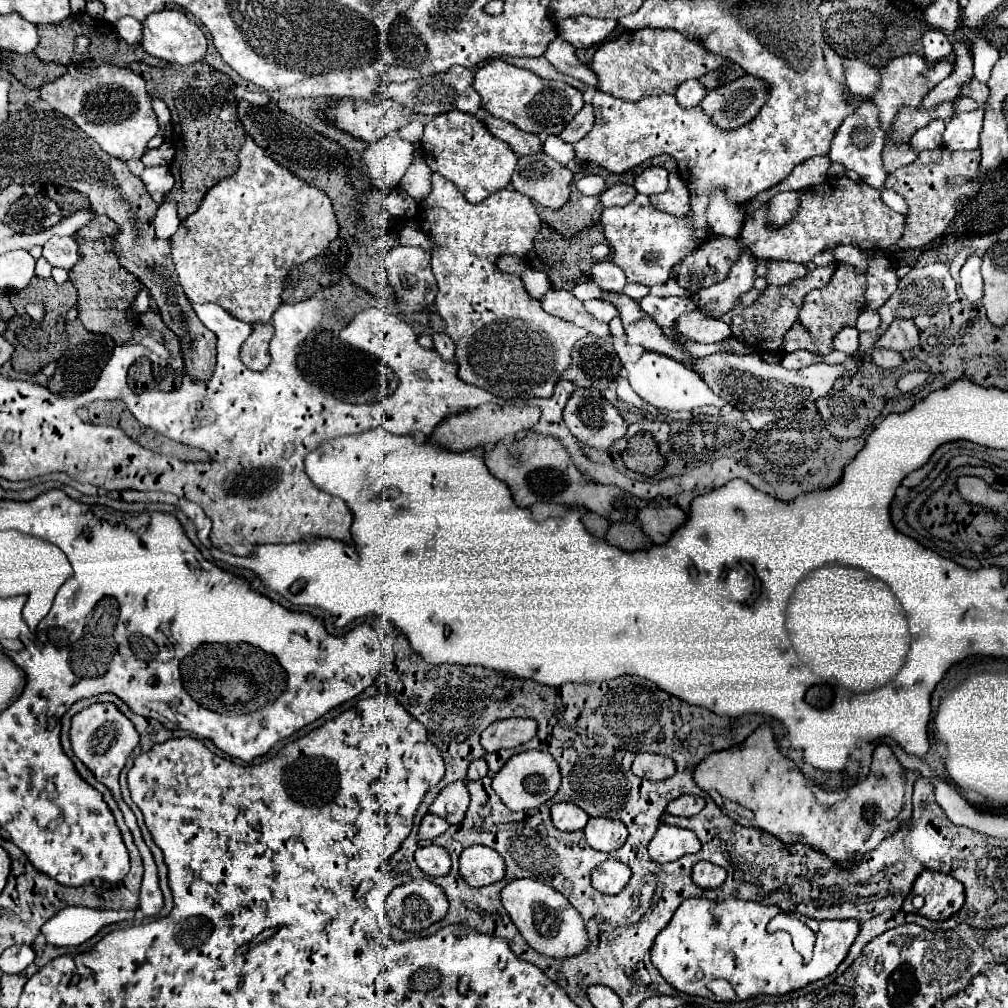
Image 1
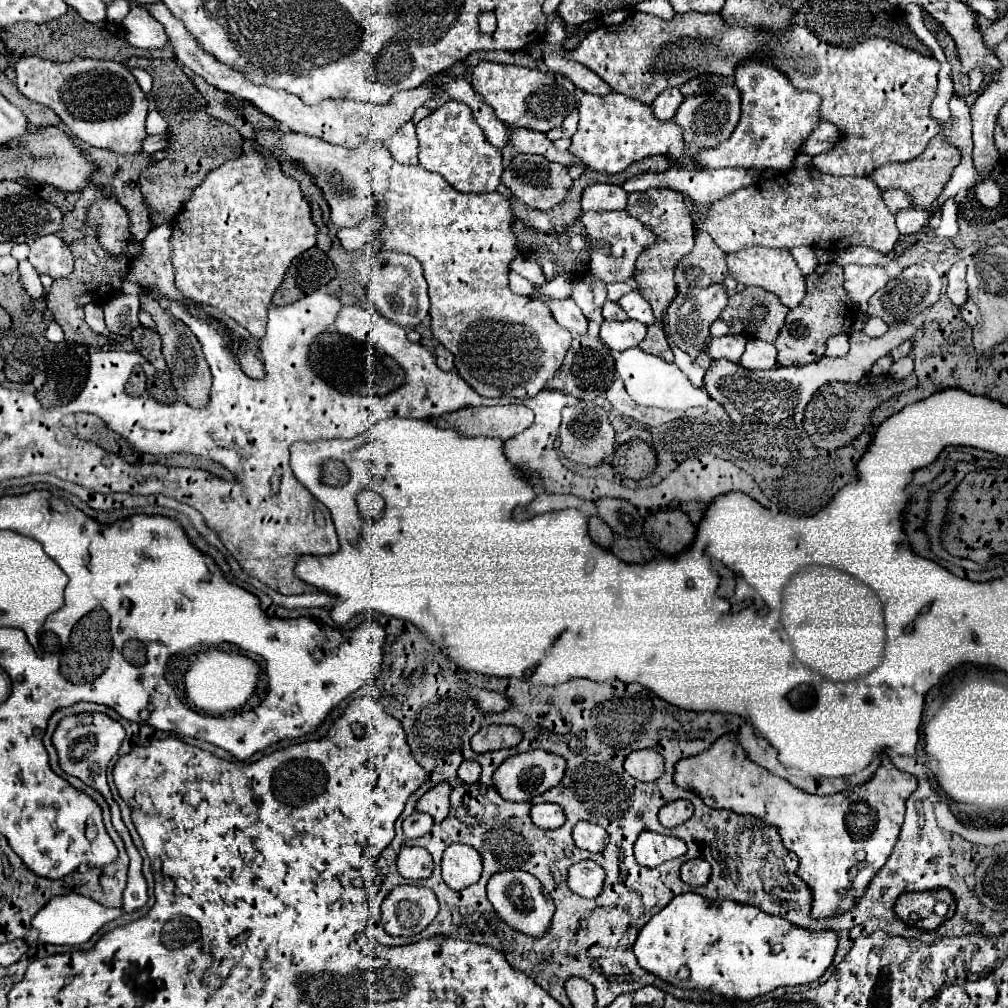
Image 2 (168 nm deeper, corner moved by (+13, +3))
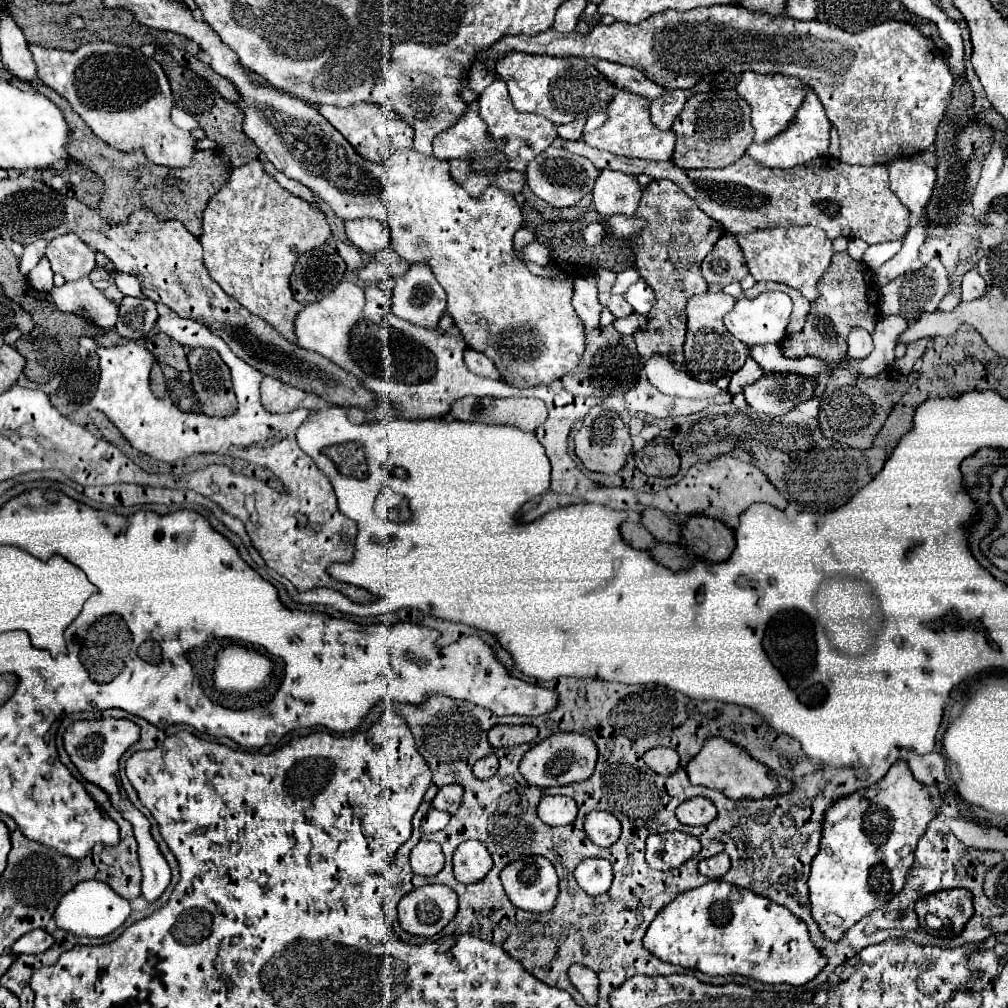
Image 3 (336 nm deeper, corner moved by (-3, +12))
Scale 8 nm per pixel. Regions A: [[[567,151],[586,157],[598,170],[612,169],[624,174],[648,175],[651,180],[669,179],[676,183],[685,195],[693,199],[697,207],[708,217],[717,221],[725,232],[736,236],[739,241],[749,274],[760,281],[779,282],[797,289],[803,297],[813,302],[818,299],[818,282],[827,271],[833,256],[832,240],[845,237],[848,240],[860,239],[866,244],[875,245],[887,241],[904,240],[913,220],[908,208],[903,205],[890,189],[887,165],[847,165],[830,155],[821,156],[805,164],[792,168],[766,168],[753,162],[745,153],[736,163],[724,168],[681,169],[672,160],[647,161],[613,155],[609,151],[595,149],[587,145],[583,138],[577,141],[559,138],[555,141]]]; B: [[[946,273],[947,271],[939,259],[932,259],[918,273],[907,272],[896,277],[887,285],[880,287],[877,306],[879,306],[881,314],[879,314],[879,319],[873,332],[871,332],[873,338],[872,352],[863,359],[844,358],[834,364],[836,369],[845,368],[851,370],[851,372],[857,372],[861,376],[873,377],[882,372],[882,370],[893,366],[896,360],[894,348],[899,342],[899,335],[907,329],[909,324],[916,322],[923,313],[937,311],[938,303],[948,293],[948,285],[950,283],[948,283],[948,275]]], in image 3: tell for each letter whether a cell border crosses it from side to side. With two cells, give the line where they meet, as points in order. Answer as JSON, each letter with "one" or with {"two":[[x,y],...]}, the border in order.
{"A":{"two":[[736,236],[774,226],[812,225],[817,226],[831,240]]},"B":{"two":[[881,314],[899,314],[908,324]]}}

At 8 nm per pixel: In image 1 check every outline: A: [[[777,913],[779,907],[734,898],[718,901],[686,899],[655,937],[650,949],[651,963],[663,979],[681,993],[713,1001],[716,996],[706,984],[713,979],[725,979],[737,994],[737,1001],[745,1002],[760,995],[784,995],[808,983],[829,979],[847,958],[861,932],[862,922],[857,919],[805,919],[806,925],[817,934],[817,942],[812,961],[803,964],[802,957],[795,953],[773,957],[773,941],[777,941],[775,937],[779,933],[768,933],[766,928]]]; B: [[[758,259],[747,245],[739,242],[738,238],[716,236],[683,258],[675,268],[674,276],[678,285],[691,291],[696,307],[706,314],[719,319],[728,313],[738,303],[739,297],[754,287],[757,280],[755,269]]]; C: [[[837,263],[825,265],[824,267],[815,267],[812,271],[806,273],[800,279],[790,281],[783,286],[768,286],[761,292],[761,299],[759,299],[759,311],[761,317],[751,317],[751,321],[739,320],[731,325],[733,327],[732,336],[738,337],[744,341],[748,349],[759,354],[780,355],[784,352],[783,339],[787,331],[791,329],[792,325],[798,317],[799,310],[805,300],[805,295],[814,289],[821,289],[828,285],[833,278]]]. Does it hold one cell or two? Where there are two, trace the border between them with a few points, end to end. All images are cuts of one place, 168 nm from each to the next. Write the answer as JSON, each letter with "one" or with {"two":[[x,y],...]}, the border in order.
{"A":"one","B":{"two":[[740,242],[739,254],[724,279],[692,294]]},"C":"one"}

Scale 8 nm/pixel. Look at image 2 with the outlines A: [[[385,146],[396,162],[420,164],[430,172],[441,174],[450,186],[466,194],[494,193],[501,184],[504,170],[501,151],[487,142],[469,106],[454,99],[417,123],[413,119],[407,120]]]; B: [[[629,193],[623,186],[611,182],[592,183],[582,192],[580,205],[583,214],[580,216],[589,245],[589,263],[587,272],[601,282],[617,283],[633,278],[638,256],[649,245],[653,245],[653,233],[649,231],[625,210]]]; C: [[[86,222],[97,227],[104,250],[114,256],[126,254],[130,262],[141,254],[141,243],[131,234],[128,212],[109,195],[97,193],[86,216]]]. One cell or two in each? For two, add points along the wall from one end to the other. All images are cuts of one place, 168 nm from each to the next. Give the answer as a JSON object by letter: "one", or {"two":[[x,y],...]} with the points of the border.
{"A":{"two":[[415,123],[414,130],[418,141],[417,163]]},"B":{"two":[[624,210],[588,210],[583,212]]},"C":"one"}

